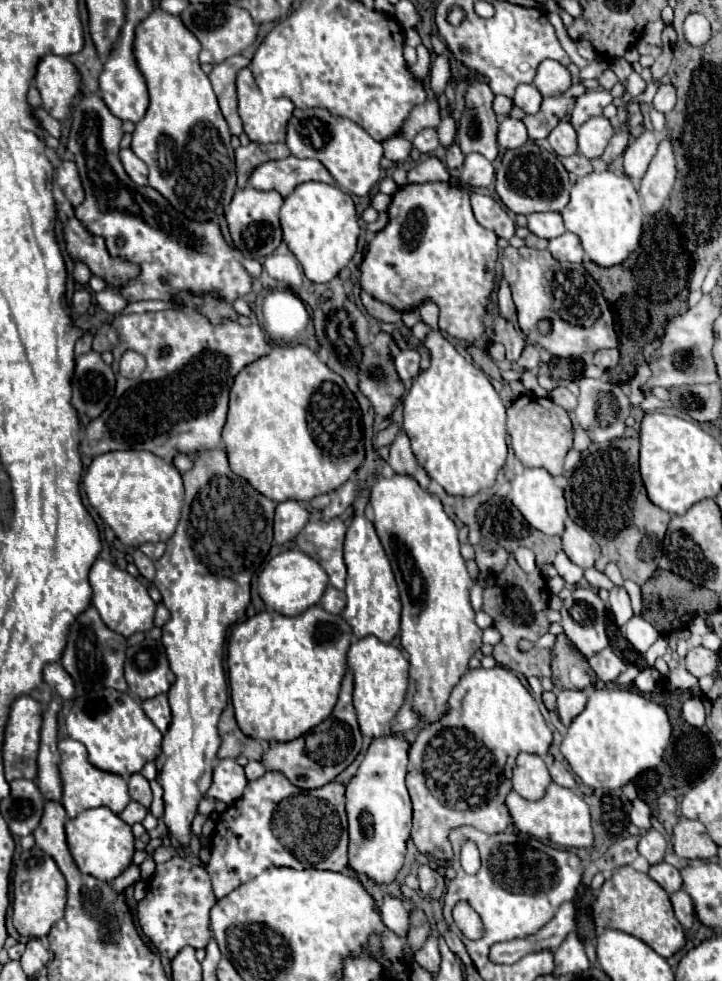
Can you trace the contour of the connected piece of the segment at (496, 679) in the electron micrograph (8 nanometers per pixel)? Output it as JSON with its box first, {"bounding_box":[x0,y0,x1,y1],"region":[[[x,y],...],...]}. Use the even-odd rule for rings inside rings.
{"bounding_box":[406,666,552,860],"region":[[[494,666],[492,670],[474,668],[468,670],[456,688],[450,694],[450,712],[420,730],[416,742],[410,746],[410,762],[406,774],[406,786],[412,798],[412,840],[416,848],[424,854],[430,854],[438,860],[452,858],[450,832],[458,826],[476,826],[482,832],[494,834],[504,832],[510,824],[510,812],[504,804],[506,794],[512,790],[510,774],[506,772],[510,756],[518,756],[518,752],[532,752],[538,756],[546,756],[552,744],[552,732],[546,726],[536,700],[518,680],[518,676],[504,668]]]}

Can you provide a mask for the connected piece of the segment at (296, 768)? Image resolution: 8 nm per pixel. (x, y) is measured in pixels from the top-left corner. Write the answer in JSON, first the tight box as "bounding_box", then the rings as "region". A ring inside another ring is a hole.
{"bounding_box":[262,670,362,790],"region":[[[348,670],[344,680],[342,680],[342,690],[338,704],[330,718],[326,718],[322,724],[312,728],[308,734],[292,740],[292,742],[274,742],[270,752],[264,754],[262,764],[266,770],[278,770],[282,772],[294,786],[302,790],[312,790],[320,788],[328,782],[332,782],[360,752],[362,746],[362,734],[358,730],[356,722],[356,710],[352,706],[352,690],[354,690],[354,678],[352,672]]]}

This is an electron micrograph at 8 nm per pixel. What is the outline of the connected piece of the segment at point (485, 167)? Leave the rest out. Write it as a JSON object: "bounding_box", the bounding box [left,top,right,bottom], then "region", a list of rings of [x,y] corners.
{"bounding_box":[460,152,494,188],"region":[[[472,152],[466,156],[462,172],[460,172],[460,182],[474,186],[474,188],[486,188],[494,182],[494,168],[492,162],[488,162],[482,154]]]}

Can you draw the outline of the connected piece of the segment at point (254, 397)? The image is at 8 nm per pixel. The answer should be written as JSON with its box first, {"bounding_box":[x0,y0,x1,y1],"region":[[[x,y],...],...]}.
{"bounding_box":[222,346,364,502],"region":[[[274,346],[268,356],[248,364],[230,390],[228,420],[222,430],[230,468],[248,480],[254,490],[274,502],[310,502],[318,494],[340,488],[364,462],[360,406],[344,380],[322,364],[308,346]]]}

